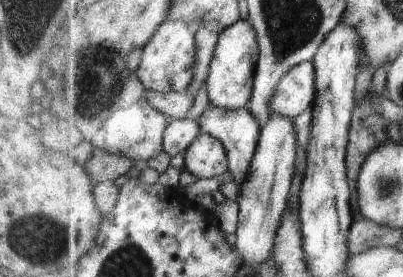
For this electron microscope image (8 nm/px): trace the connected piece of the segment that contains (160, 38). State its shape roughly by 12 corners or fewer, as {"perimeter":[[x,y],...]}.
{"perimeter":[[167,20],[142,48],[147,90],[187,92],[197,30]]}

